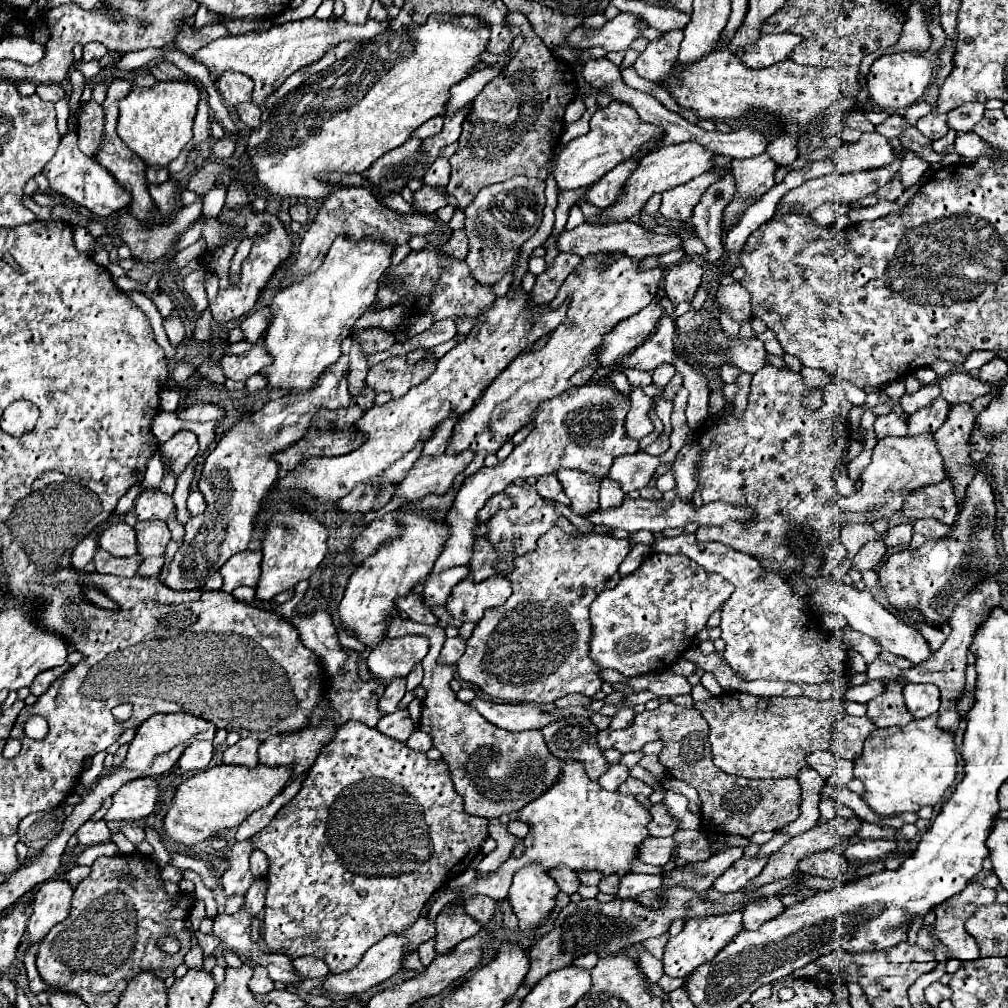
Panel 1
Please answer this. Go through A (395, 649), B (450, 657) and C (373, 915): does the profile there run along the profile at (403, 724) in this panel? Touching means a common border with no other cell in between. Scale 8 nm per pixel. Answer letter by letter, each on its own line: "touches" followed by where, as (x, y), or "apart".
A: apart
B: apart
C: touches (388, 736)

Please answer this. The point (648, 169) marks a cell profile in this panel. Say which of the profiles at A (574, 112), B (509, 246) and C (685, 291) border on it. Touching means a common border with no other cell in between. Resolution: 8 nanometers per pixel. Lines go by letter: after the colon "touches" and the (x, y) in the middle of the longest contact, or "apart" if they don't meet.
A: apart
B: apart
C: apart

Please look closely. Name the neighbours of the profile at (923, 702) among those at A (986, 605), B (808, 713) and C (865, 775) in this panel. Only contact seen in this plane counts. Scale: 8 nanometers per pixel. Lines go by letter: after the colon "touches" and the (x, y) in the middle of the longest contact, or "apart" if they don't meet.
A: touches (929, 683)
B: apart
C: touches (925, 717)

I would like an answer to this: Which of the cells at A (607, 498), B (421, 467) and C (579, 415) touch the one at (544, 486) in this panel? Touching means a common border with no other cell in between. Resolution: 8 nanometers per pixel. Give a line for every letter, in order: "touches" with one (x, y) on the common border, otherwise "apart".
A: apart
B: apart
C: touches (546, 473)

